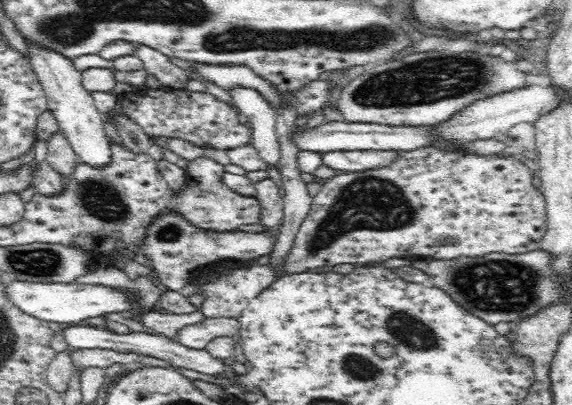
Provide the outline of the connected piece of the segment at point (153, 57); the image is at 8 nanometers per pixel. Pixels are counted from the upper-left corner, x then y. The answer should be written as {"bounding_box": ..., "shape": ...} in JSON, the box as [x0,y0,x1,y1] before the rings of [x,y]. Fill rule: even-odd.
{"bounding_box":[135,45,191,87],"shape":[[[135,45],[135,55],[142,60],[145,69],[160,80],[162,85],[184,87],[191,76],[182,67],[170,63],[169,56],[146,45]]]}

